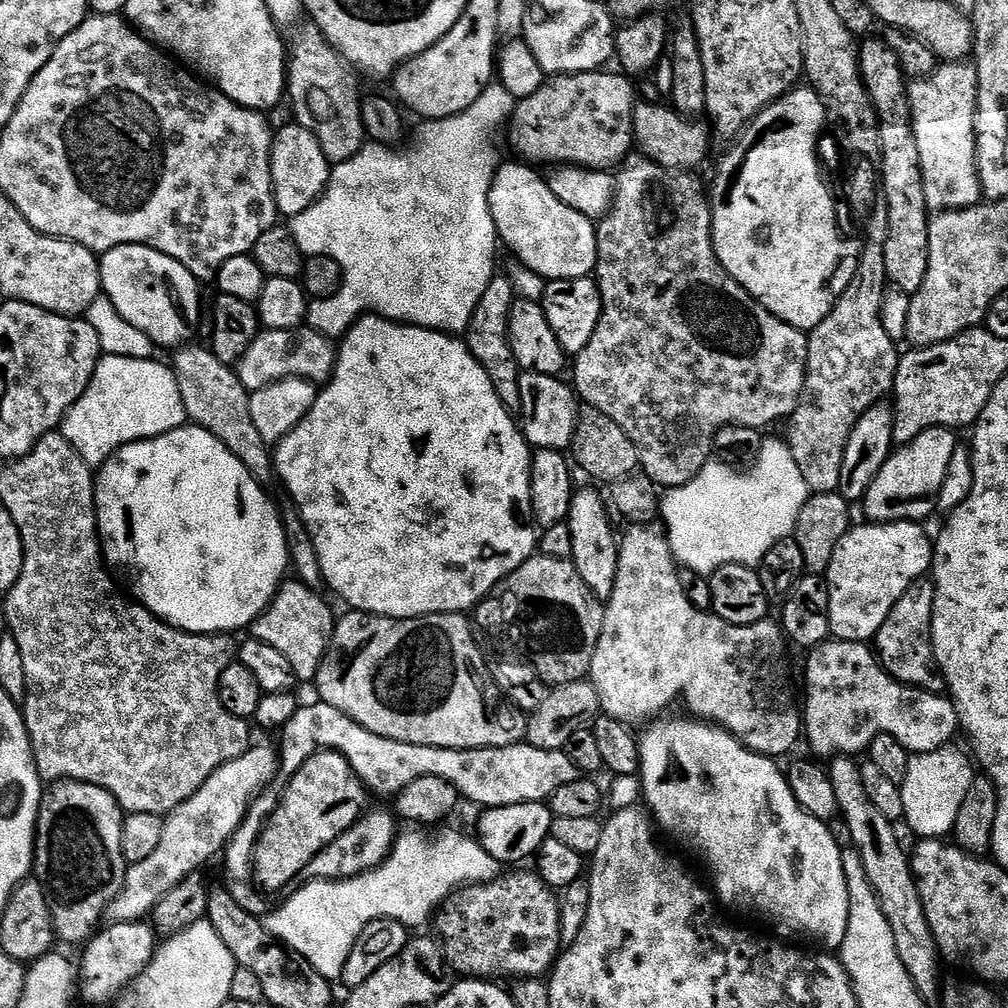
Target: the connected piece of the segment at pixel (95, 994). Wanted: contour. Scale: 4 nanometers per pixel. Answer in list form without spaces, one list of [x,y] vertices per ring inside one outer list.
[[[147,921],[114,922],[110,924],[110,927],[105,928],[103,927],[100,931],[97,931],[85,945],[82,964],[78,966],[79,995],[81,992],[86,1001],[96,1004],[110,999],[113,1001],[120,992],[127,988],[147,968],[149,961],[152,960],[156,952],[156,945],[154,946],[154,942],[156,942],[155,931]]]

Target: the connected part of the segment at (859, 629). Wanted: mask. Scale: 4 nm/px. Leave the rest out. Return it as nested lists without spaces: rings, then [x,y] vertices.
[[[896,520],[893,524],[864,524],[861,528],[853,527],[850,532],[850,540],[856,545],[852,553],[844,560],[840,568],[840,577],[834,580],[835,596],[829,602],[829,622],[833,629],[841,628],[841,633],[850,634],[851,639],[857,642],[868,642],[876,635],[876,631],[886,622],[890,610],[906,594],[906,590],[913,582],[921,579],[924,572],[934,564],[934,540],[920,524],[912,520]]]

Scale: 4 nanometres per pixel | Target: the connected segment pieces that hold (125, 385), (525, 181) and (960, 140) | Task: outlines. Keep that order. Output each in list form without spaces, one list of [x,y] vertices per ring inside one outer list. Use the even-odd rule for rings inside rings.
[[[105,355],[82,398],[68,412],[62,425],[62,435],[73,444],[76,452],[89,466],[102,466],[120,449],[139,440],[153,440],[176,428],[185,427],[189,419],[182,385],[171,367],[159,364],[159,359],[143,360],[129,356]]]
[[[522,160],[518,162],[503,161],[496,169],[490,186],[490,212],[494,218],[499,239],[513,250],[521,262],[543,281],[565,280],[578,273],[581,276],[591,275],[599,265],[599,229],[583,210],[578,210],[563,202],[550,190],[545,177],[539,174]]]
[[[944,62],[926,77],[916,78],[907,85],[910,123],[918,146],[920,169],[923,172],[923,189],[930,208],[948,208],[958,200],[977,203],[982,196],[976,156],[975,120],[978,108],[979,80],[975,67],[966,62]]]

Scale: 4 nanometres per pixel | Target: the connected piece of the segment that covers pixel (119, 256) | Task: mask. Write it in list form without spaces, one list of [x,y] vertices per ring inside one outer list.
[[[148,244],[114,246],[99,257],[99,262],[103,295],[112,301],[118,314],[126,318],[126,322],[138,326],[138,330],[145,332],[156,346],[165,344],[166,347],[175,349],[187,341],[184,339],[192,332],[191,324],[200,320],[200,288],[196,285],[195,274],[192,273],[195,271],[189,265],[175,260],[173,256],[165,256]]]

